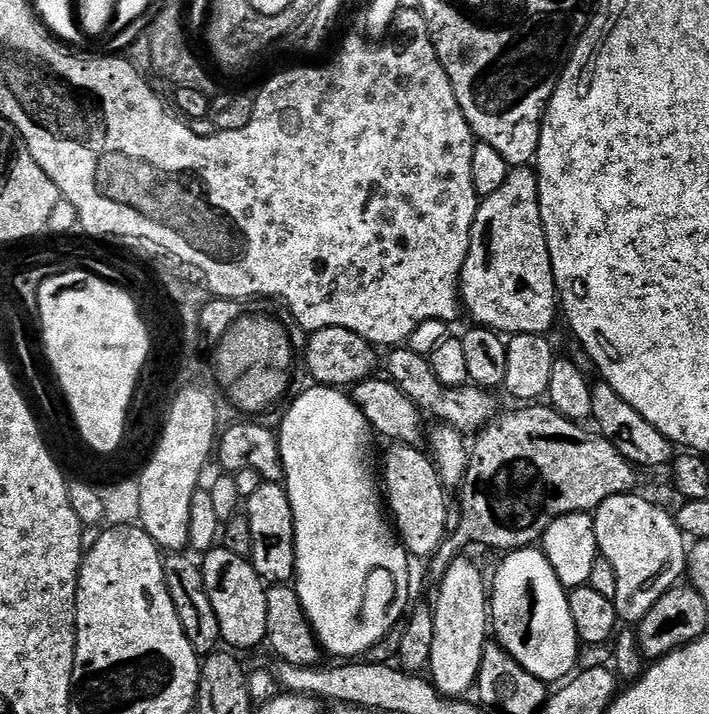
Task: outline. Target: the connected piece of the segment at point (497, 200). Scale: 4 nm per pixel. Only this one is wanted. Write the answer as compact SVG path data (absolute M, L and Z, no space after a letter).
M513 167L501 188L479 201L472 227L470 250L460 271L459 294L463 311L469 312L476 319L473 321L477 325L490 328L493 332L507 334L509 337L522 334L542 336L551 333L551 328L555 326L556 316L558 320L556 279L540 213L538 178L531 167Z

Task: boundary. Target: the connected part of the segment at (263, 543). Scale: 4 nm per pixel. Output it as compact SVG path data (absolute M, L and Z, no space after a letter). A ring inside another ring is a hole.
M260 483L258 490L246 497L246 515L250 522L250 534L254 538L250 557L254 570L264 579L265 585L289 583L296 574L296 527L287 487L283 483Z

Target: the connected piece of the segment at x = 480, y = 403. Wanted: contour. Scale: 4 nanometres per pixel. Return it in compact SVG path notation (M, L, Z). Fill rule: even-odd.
M396 346L388 356L387 379L392 380L402 390L402 394L409 396L415 402L421 413L433 416L433 421L448 424L457 428L462 434L476 434L485 425L491 423L498 415L496 400L491 391L475 386L461 386L447 388L434 374L429 357L419 356L411 352L407 346Z

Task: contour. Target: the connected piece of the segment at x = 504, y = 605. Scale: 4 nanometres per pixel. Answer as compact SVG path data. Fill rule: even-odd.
M531 546L509 551L503 558L505 560L496 568L496 577L490 580L490 628L495 639L523 668L530 670L534 678L543 680L549 686L567 681L577 671L576 659L582 651L574 630L574 618L570 618L568 592L558 582L543 551Z

